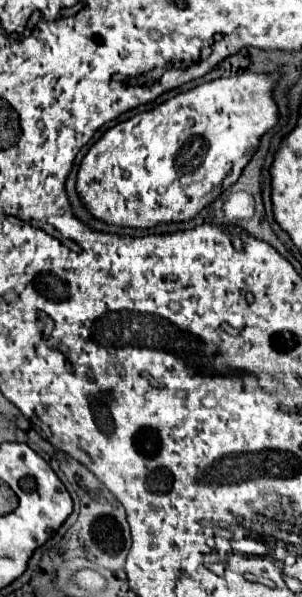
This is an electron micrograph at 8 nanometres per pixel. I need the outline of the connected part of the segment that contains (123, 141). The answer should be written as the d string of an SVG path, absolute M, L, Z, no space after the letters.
M249 74L249 76L235 76L235 78L217 78L217 80L211 80L211 82L205 82L189 92L183 92L163 104L159 104L157 108L153 110L147 110L147 112L141 112L125 122L119 122L115 124L113 128L109 128L101 140L97 144L91 146L91 150L87 152L87 156L81 160L79 164L79 172L77 172L77 196L79 200L83 202L83 206L97 218L97 220L103 220L107 224L113 224L113 226L125 226L125 228L135 228L135 230L147 230L147 228L153 228L157 224L169 224L169 222L187 222L191 220L193 216L197 216L207 204L211 204L215 198L221 196L221 192L225 192L233 182L237 182L237 178L241 176L245 164L253 158L253 152L257 150L259 146L259 138L277 124L277 108L271 100L271 90L275 86L275 82L269 82L267 86L267 80L275 80L277 74Z

